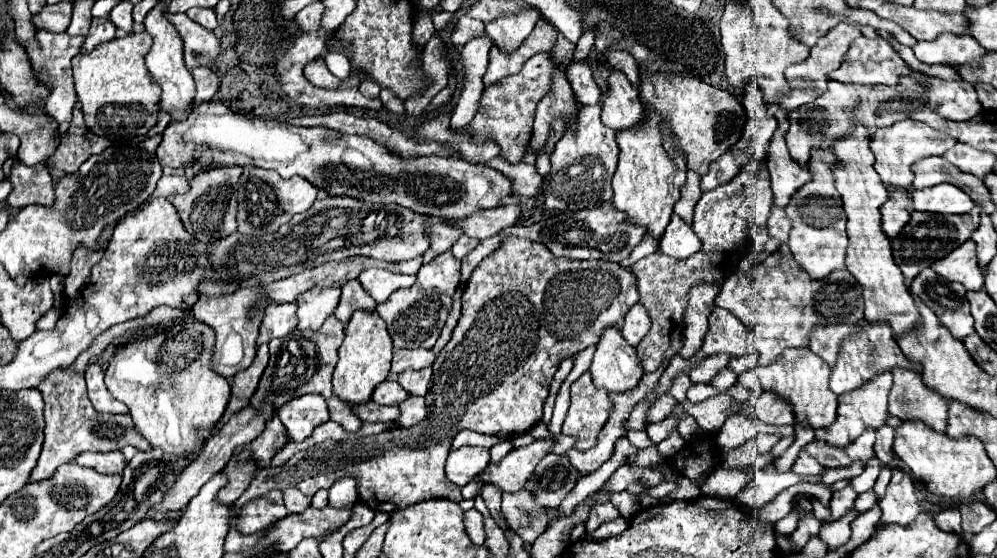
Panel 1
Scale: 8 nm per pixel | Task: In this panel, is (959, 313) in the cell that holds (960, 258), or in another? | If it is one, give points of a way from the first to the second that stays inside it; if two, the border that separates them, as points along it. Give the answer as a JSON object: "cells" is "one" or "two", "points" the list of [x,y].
{"cells":"two","points":[[930,267],[944,280],[960,283],[967,291]]}

